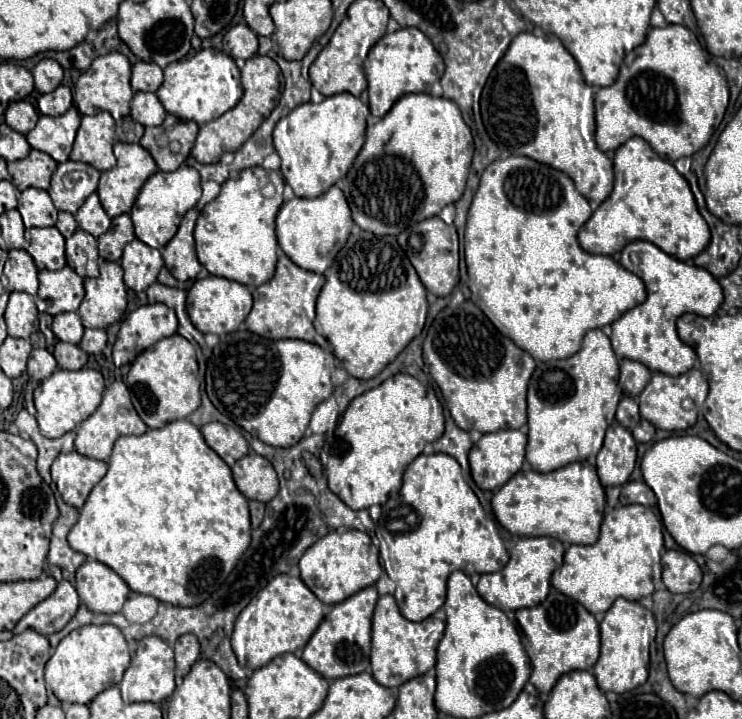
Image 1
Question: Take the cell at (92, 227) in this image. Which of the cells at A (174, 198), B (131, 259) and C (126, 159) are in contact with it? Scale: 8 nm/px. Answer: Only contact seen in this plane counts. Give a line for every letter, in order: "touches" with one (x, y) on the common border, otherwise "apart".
A: apart
B: apart
C: touches (102, 205)

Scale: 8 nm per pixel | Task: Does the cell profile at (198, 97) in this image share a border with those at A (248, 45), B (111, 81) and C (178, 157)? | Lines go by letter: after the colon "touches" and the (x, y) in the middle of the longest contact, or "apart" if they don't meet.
A: touches (228, 54)
B: apart
C: touches (190, 120)

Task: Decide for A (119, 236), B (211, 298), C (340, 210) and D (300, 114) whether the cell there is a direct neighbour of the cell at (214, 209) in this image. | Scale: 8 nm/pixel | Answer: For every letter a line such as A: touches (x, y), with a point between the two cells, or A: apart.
A: apart
B: touches (231, 280)
C: touches (275, 225)
D: touches (282, 177)

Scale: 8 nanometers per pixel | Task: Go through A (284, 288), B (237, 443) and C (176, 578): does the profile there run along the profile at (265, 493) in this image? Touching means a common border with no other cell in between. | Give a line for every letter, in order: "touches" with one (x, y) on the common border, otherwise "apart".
A: apart
B: touches (240, 459)
C: touches (236, 485)

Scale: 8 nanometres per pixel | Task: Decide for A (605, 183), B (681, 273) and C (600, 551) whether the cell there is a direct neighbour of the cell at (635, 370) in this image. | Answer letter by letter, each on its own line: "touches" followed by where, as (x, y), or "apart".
A: apart
B: touches (639, 361)
C: apart

